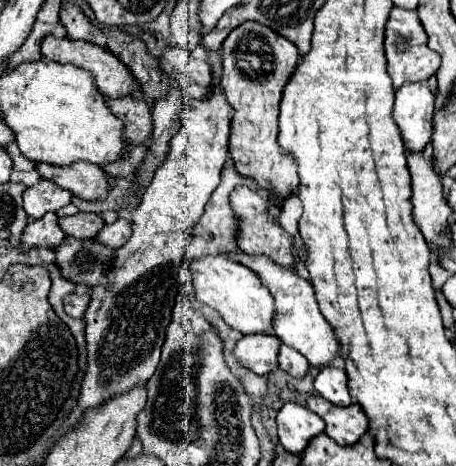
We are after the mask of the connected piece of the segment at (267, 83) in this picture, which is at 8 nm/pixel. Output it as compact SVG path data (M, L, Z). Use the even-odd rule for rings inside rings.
M245 22L227 36L221 48L221 56L221 88L227 96L227 102L235 110L229 138L229 154L235 162L235 170L241 176L255 180L259 188L267 190L277 200L273 204L275 210L271 210L277 212L281 210L283 200L291 196L299 186L295 158L283 154L277 144L279 98L283 96L283 86L297 68L297 48L291 46L291 42L283 36L261 26L259 22Z

